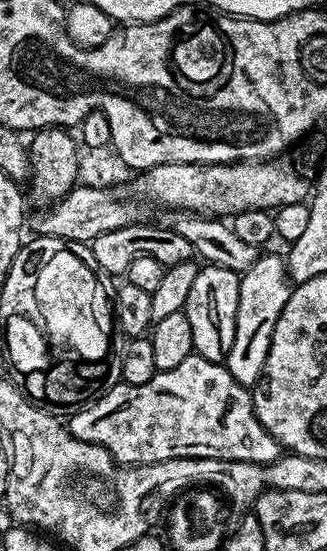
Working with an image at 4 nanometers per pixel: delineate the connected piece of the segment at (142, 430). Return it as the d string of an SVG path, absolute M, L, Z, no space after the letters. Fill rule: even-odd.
M195 352L170 370L158 370L147 384L113 386L97 402L68 415L67 429L79 440L102 446L113 461L126 466L150 466L176 458L214 458L228 462L254 462L262 466L281 457L283 448L259 424L253 411L253 396L237 383L224 364L212 362Z

